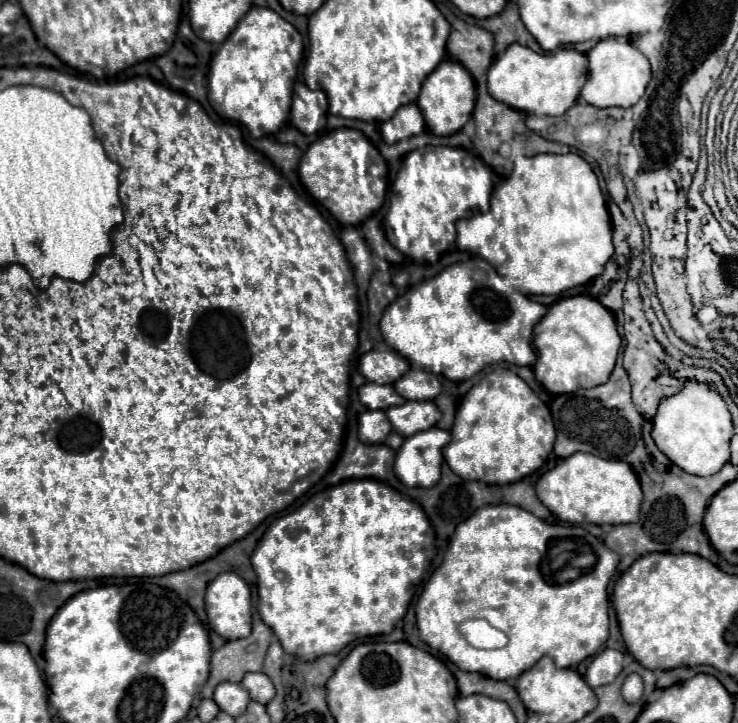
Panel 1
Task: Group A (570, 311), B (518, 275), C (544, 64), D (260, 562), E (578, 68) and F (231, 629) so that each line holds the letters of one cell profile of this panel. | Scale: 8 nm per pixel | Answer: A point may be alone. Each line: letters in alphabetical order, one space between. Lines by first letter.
A
B
C E
D
F

